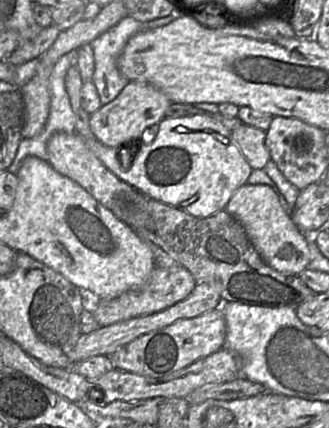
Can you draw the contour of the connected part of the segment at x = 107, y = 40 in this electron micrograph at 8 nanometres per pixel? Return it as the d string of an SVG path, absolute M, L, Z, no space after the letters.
M127 16L90 43L95 61L91 80L96 86L102 105L113 101L129 83L118 69L118 58L128 40L146 29L146 23Z

